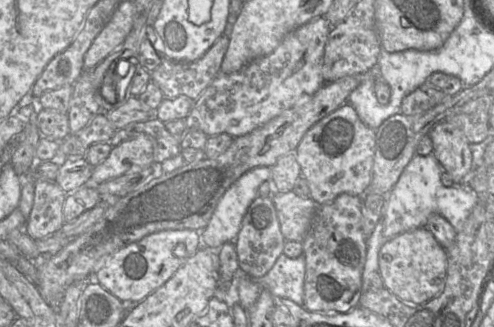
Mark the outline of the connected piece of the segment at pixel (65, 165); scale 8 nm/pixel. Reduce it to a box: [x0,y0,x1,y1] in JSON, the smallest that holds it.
[55,156,93,193]

